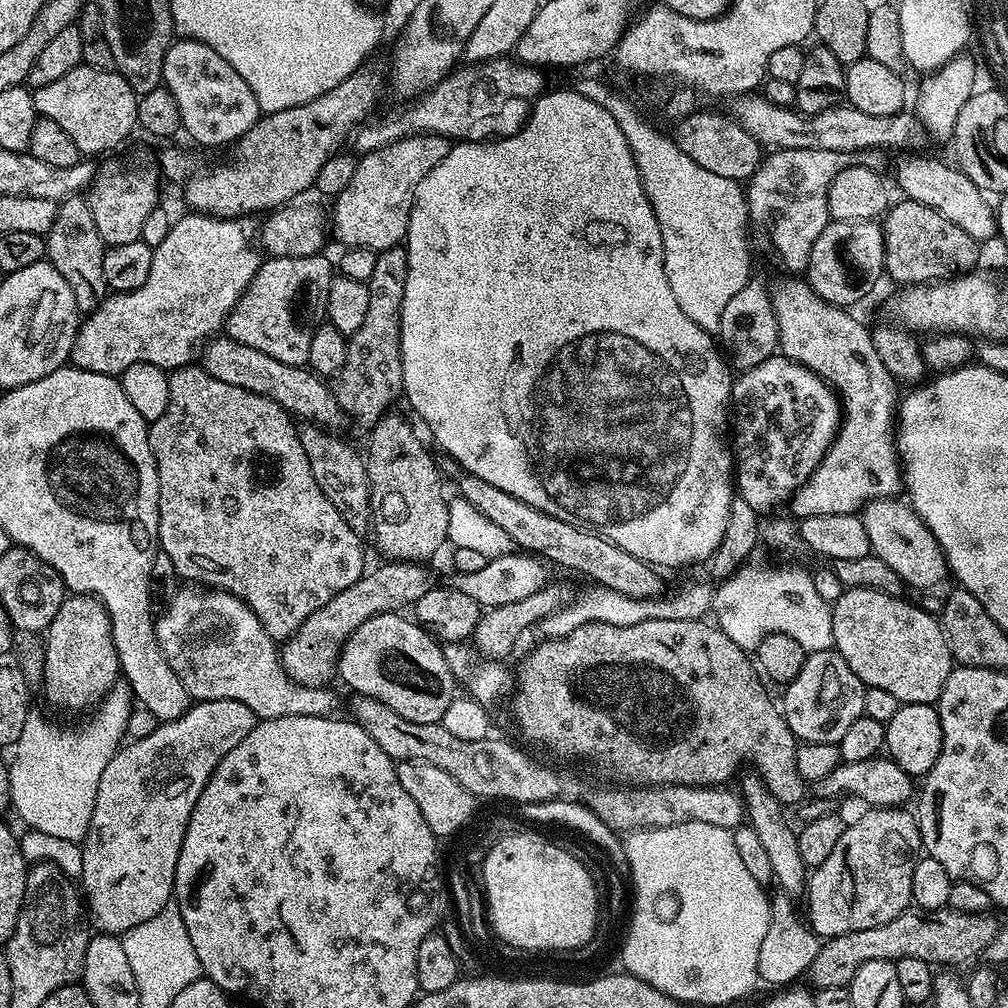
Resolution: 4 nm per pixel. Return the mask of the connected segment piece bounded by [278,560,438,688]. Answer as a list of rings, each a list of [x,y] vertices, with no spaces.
[[[388,560],[380,563],[384,564],[378,565],[373,572],[372,569],[365,571],[364,575],[358,578],[358,582],[354,582],[354,586],[346,586],[346,590],[342,590],[342,594],[334,594],[334,598],[330,598],[330,602],[326,602],[326,606],[322,606],[314,614],[310,614],[310,618],[306,618],[306,622],[302,622],[302,626],[298,626],[295,634],[279,645],[280,665],[295,684],[301,684],[307,688],[323,688],[331,685],[333,683],[332,676],[334,680],[338,672],[340,651],[344,649],[344,644],[350,638],[350,634],[354,634],[354,630],[358,630],[358,626],[362,626],[362,622],[374,618],[378,614],[411,609],[418,602],[418,598],[422,598],[422,594],[437,587],[438,580],[432,577],[427,563],[414,560]]]

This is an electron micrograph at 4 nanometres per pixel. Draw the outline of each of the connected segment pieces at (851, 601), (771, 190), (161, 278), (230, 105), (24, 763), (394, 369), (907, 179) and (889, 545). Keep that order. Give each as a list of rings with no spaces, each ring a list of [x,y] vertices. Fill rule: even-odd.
[[[847,588],[836,602],[832,604],[832,621],[834,622],[834,648],[839,652],[840,657],[854,670],[854,674],[862,681],[865,686],[877,688],[878,690],[887,690],[889,694],[894,694],[901,704],[931,704],[935,705],[942,694],[942,686],[946,686],[946,678],[951,674],[954,667],[954,661],[950,654],[950,646],[946,642],[946,634],[942,630],[939,619],[933,613],[921,607],[919,603],[911,604],[908,598],[891,597],[890,594],[879,592],[874,589],[866,588]]]
[[[777,148],[761,159],[758,170],[746,184],[748,219],[768,235],[777,258],[792,271],[789,273],[800,274],[807,269],[810,250],[814,250],[818,234],[822,234],[830,223],[826,197],[838,170],[846,170],[846,166],[851,164],[879,169],[884,156],[885,153],[880,150],[835,152],[813,148]]]
[[[200,212],[187,215],[181,220],[179,217],[165,240],[152,249],[150,274],[138,290],[113,292],[105,296],[94,311],[81,319],[72,347],[71,367],[114,377],[119,377],[120,373],[138,362],[150,362],[165,370],[186,368],[195,361],[192,360],[195,356],[197,359],[201,355],[205,343],[227,325],[232,307],[248,289],[262,263],[261,253],[254,243],[257,225],[252,225],[248,218],[204,216]]]
[[[173,39],[172,45],[166,50],[162,84],[170,90],[170,94],[174,94],[174,102],[178,102],[183,131],[188,131],[189,138],[204,148],[220,148],[223,144],[235,145],[240,136],[246,134],[246,130],[250,130],[250,126],[254,126],[262,115],[258,98],[254,98],[254,90],[246,86],[246,78],[242,78],[242,74],[238,74],[238,70],[234,70],[234,66],[230,66],[230,62],[222,58],[222,54],[218,54],[218,50],[210,50],[210,46],[197,40]]]
[[[117,682],[91,713],[92,724],[63,732],[36,714],[29,715],[22,738],[14,746],[16,757],[10,760],[8,769],[10,808],[20,815],[22,823],[28,824],[24,826],[33,832],[66,838],[66,842],[83,841],[94,814],[102,770],[122,747],[133,707],[132,689],[127,683]]]
[[[397,246],[388,248],[384,252],[377,252],[374,262],[374,274],[366,281],[370,290],[370,307],[366,310],[366,318],[362,326],[354,330],[354,334],[347,337],[348,349],[346,362],[342,370],[336,373],[331,385],[332,393],[345,417],[356,424],[361,424],[364,430],[370,430],[383,418],[384,414],[393,407],[397,399],[401,399],[404,383],[402,382],[402,354],[400,353],[400,311],[402,310],[402,294],[406,290],[406,270],[408,269],[407,247]]]
[[[904,156],[896,164],[896,184],[907,199],[922,202],[930,206],[930,210],[938,210],[942,218],[950,218],[950,222],[966,230],[970,238],[985,242],[997,235],[996,208],[988,205],[989,197],[974,186],[955,163],[943,164],[932,156]]]
[[[900,498],[871,500],[859,513],[862,526],[870,538],[872,555],[877,556],[887,566],[901,576],[909,589],[932,590],[949,575],[948,563],[944,561],[944,552],[930,530],[922,522],[912,505]]]

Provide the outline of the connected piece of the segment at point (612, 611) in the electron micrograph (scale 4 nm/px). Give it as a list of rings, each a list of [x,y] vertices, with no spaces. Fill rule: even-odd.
[[[694,584],[668,598],[659,596],[650,599],[630,598],[628,595],[618,594],[614,590],[599,586],[592,586],[589,589],[585,596],[577,595],[571,604],[539,621],[538,628],[544,631],[545,637],[565,636],[578,630],[578,626],[589,622],[606,622],[610,626],[634,626],[634,622],[644,621],[699,620],[708,614],[706,612],[712,606],[712,590],[706,584]]]

